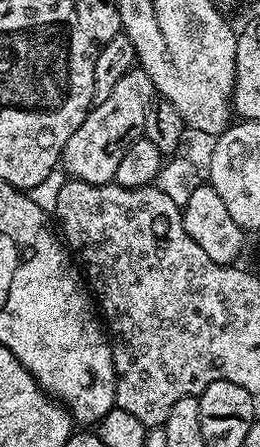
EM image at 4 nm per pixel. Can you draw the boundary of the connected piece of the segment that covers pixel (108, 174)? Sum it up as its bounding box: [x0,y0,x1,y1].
[60,69,154,183]

